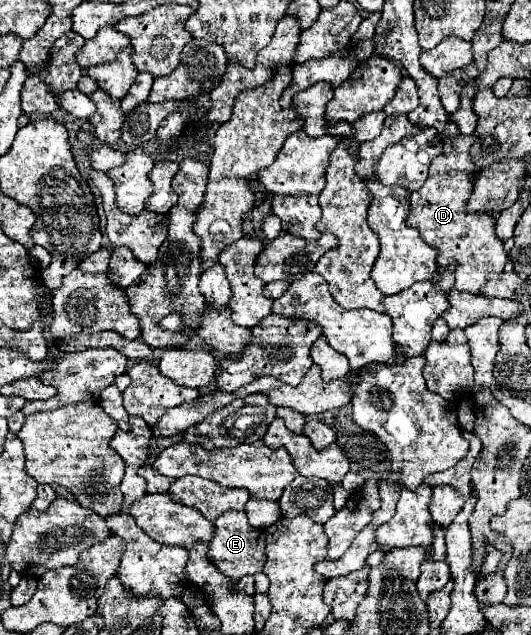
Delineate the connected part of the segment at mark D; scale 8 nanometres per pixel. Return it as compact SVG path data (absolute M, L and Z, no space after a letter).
M455 136L451 154L439 154L431 160L429 178L421 190L411 192L411 212L407 226L417 228L421 238L437 248L437 264L459 264L455 268L455 288L477 294L489 274L501 274L509 264L503 242L495 236L495 218L491 214L467 214L465 204L473 190L469 148L475 136Z

